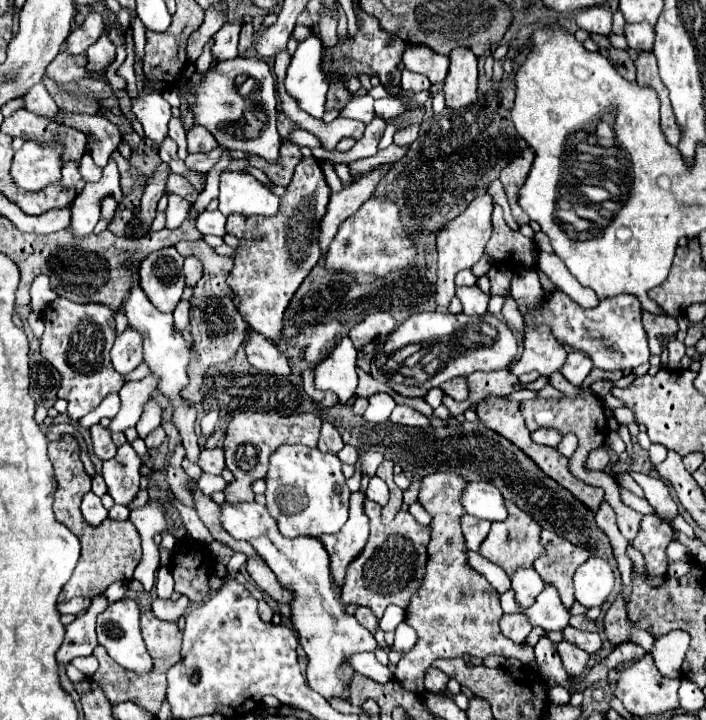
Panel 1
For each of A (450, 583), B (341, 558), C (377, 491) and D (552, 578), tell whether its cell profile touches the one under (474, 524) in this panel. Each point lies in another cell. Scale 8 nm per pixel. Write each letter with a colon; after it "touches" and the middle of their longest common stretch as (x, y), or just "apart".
A: touches (463, 532)
B: apart
C: apart
D: apart

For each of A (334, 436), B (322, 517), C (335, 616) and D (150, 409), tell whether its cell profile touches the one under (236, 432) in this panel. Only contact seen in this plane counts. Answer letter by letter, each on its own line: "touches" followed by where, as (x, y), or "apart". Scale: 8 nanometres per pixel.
A: touches (320, 433)
B: touches (282, 445)
C: touches (238, 501)
D: apart

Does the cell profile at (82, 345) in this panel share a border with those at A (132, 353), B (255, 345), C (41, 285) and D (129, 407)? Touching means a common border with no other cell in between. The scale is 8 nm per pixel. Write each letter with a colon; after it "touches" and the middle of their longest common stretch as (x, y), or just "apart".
A: touches (111, 360)
B: apart
C: touches (47, 305)
D: touches (120, 401)

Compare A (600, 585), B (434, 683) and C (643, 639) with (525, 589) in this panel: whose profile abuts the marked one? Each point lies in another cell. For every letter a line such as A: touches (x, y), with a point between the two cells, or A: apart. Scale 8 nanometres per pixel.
A: apart
B: apart
C: apart

